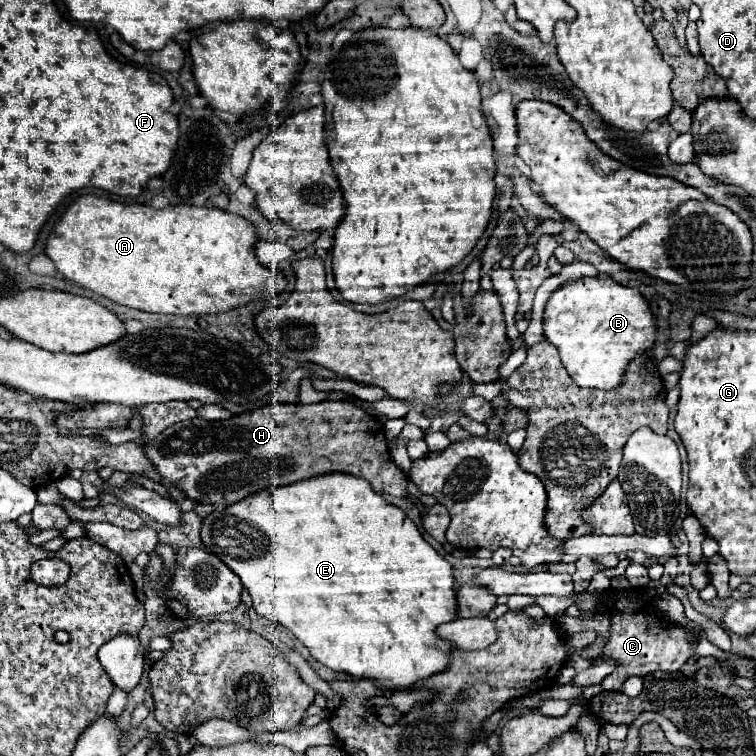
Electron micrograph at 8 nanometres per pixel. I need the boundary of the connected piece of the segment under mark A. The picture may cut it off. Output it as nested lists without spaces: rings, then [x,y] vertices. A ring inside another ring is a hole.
[[[83,194],[79,198],[75,198],[67,208],[65,212],[61,214],[61,218],[57,220],[55,224],[55,232],[47,238],[45,242],[45,254],[55,262],[55,268],[57,272],[75,282],[77,286],[81,288],[87,288],[87,290],[93,290],[117,304],[123,304],[123,306],[129,306],[129,308],[137,308],[137,310],[145,310],[145,312],[161,312],[161,314],[177,314],[177,316],[189,316],[189,314],[215,314],[215,312],[227,312],[235,306],[243,306],[247,302],[265,302],[269,298],[273,298],[275,294],[279,292],[285,292],[285,278],[283,274],[279,272],[271,272],[267,268],[263,268],[255,254],[253,254],[253,244],[257,242],[257,234],[255,234],[255,228],[253,224],[247,224],[245,218],[237,216],[237,214],[227,214],[227,212],[221,212],[217,208],[197,208],[197,206],[167,206],[163,210],[155,210],[147,204],[121,204],[121,202],[115,202],[115,200],[109,200],[109,198],[103,198],[103,196],[93,196],[93,194]]]

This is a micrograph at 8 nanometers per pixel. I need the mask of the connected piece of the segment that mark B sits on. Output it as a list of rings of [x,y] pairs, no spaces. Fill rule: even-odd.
[[[601,276],[577,278],[573,282],[563,284],[561,288],[557,288],[545,306],[543,332],[545,332],[545,338],[557,346],[563,366],[567,368],[569,376],[579,386],[603,388],[603,390],[615,388],[621,382],[625,364],[633,356],[651,348],[657,338],[655,318],[649,308],[649,302],[637,290],[617,284],[613,278],[601,278]]]

